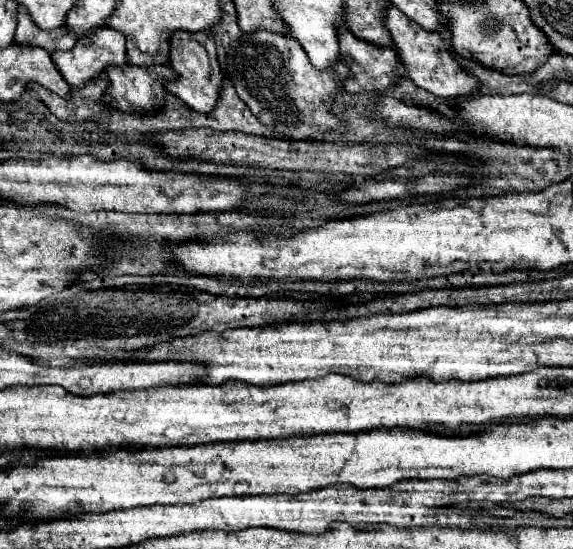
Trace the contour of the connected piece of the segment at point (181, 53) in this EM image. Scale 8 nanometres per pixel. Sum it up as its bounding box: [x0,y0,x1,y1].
[169,31,223,113]

